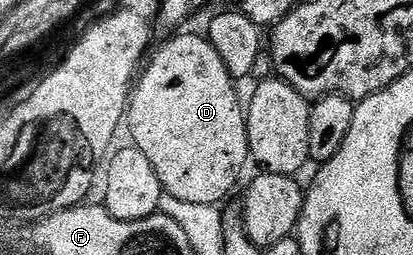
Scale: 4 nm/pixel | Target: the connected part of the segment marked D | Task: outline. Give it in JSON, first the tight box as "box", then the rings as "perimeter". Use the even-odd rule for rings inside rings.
{"box":[128,32,251,207],"perimeter":[[[179,32],[177,35],[174,35],[179,35],[179,37],[174,37],[171,41],[164,42],[158,50],[155,48],[152,56],[149,58],[148,64],[141,70],[140,76],[137,78],[136,84],[130,94],[128,129],[130,125],[130,137],[134,140],[131,141],[133,148],[139,149],[148,159],[148,163],[152,163],[152,171],[156,171],[156,179],[160,179],[163,193],[176,196],[187,203],[218,207],[222,205],[221,201],[237,187],[238,180],[242,177],[242,168],[245,167],[246,161],[248,165],[248,162],[251,160],[248,127],[246,126],[246,111],[243,102],[238,102],[238,89],[234,86],[237,85],[236,79],[228,71],[228,67],[224,67],[224,61],[220,59],[220,55],[216,55],[216,47],[212,47],[210,40],[203,36],[203,34],[201,37],[198,33],[181,33]]]}

